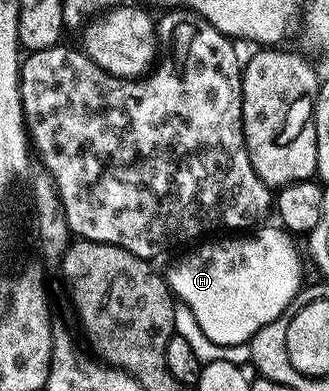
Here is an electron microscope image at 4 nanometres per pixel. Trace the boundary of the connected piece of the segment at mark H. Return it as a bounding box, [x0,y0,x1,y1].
[165,226,304,345]

